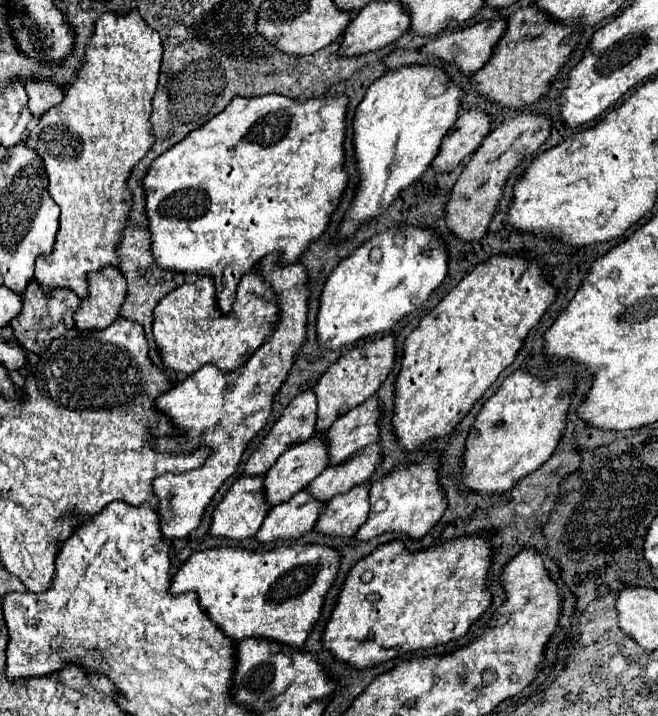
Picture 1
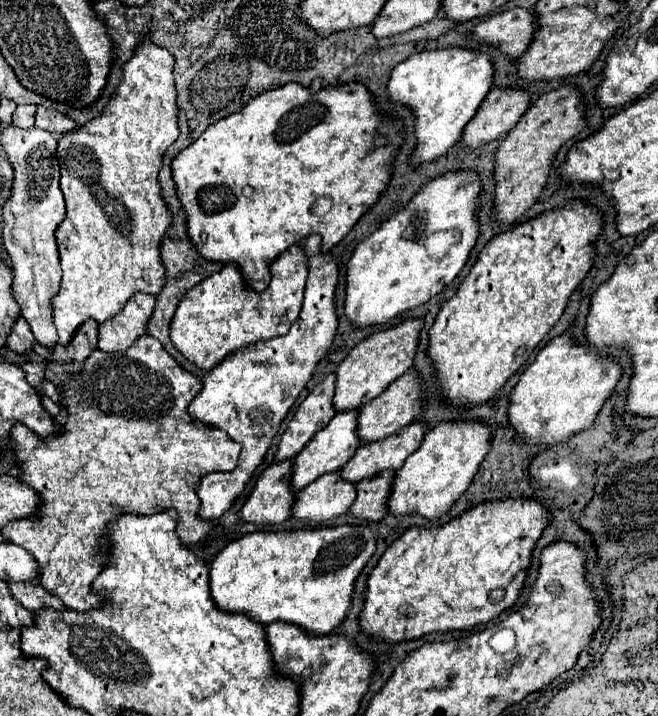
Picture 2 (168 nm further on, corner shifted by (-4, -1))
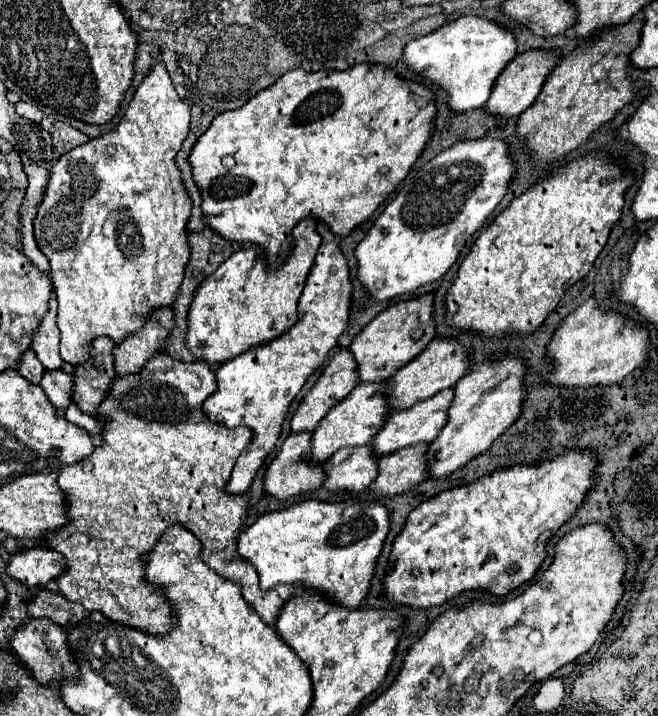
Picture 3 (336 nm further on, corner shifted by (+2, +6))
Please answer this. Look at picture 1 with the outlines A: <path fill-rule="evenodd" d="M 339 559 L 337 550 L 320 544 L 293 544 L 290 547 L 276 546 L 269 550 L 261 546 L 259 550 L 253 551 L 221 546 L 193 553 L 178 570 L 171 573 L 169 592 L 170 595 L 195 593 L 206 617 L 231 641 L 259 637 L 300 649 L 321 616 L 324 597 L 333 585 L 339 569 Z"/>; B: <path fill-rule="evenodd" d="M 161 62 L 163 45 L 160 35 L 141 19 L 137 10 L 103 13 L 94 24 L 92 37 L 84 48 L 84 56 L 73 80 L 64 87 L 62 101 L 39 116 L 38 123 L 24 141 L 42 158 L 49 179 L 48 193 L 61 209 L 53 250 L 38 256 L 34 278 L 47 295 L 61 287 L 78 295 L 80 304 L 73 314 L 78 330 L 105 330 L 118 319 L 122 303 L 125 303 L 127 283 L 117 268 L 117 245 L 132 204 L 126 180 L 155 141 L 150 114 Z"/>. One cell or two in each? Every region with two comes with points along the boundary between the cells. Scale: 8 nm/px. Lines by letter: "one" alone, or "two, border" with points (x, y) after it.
A: one
B: two, border (116, 266), (105, 265), (98, 270), (93, 270), (86, 278), (86, 296), (79, 298)

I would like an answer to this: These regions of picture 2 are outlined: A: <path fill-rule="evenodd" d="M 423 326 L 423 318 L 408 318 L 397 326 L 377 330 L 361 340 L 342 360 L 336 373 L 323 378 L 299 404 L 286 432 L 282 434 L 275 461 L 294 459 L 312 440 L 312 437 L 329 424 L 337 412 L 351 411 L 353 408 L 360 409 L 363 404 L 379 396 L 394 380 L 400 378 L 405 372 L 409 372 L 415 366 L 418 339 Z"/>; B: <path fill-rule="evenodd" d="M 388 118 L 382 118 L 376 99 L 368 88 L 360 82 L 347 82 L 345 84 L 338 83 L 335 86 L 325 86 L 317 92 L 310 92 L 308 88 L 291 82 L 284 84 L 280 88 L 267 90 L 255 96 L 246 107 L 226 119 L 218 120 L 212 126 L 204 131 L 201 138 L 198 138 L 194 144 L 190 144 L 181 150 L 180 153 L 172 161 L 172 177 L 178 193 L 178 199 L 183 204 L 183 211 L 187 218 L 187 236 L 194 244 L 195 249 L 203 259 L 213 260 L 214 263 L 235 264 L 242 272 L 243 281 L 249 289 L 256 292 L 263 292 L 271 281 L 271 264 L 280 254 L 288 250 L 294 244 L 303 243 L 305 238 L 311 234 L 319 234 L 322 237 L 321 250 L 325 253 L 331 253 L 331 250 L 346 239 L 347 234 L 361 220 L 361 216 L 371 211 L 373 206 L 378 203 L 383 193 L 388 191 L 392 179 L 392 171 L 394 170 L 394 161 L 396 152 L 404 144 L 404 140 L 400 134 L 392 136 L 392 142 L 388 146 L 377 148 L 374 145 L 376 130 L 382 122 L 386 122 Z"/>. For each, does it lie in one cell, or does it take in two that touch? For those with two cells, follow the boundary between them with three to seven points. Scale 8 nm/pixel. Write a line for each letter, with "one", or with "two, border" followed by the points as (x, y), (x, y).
A: two, border (335, 373), (335, 390), (332, 402), (337, 411)
B: one

